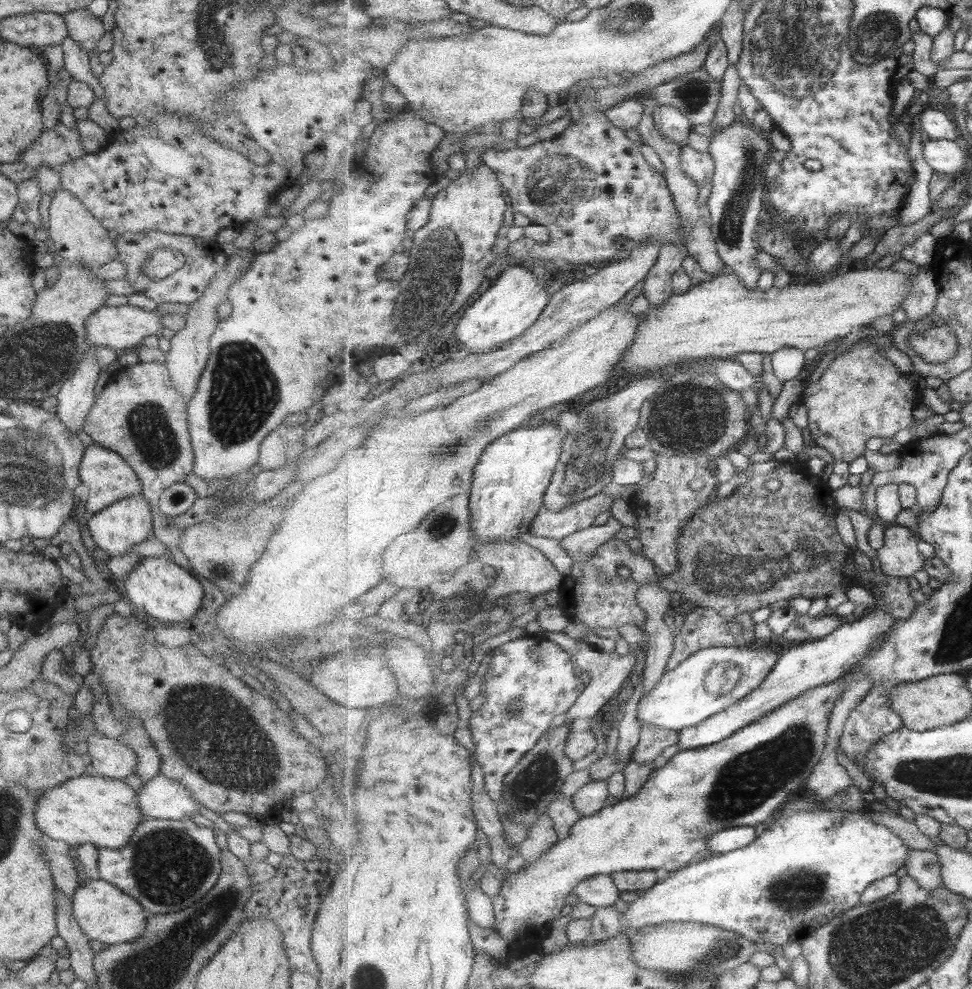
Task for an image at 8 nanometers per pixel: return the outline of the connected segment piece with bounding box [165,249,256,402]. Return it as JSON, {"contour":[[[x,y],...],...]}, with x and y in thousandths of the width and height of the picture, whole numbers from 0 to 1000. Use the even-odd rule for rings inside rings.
{"contour":[[[248,252],[244,254],[244,257],[239,258],[230,271],[217,281],[214,289],[210,292],[210,299],[206,299],[204,305],[195,307],[195,312],[190,319],[191,330],[185,336],[180,336],[176,343],[177,352],[171,357],[170,368],[175,376],[177,388],[183,393],[191,406],[197,403],[204,386],[206,386],[206,380],[208,380],[208,376],[214,368],[217,357],[216,342],[226,328],[224,310],[226,306],[234,303],[239,286],[261,265],[262,258],[263,255],[257,252]]]}

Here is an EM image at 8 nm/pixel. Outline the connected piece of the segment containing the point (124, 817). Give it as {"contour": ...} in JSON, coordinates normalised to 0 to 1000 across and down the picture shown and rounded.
{"contour":[[[100,783],[72,787],[43,800],[35,830],[49,847],[68,852],[70,858],[94,852],[101,859],[128,857],[142,833],[148,831],[142,801],[127,789]]]}

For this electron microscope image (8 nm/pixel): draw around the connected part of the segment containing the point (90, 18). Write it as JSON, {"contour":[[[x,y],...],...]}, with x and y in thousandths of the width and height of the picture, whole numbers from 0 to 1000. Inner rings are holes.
{"contour":[[[90,8],[69,12],[65,15],[72,38],[75,38],[91,54],[100,50],[101,42],[109,30],[105,21]]]}

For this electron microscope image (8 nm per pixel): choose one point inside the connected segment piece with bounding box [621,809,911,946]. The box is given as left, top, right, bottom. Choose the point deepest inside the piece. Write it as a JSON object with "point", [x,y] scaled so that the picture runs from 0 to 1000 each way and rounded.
{"point":[824,884]}

